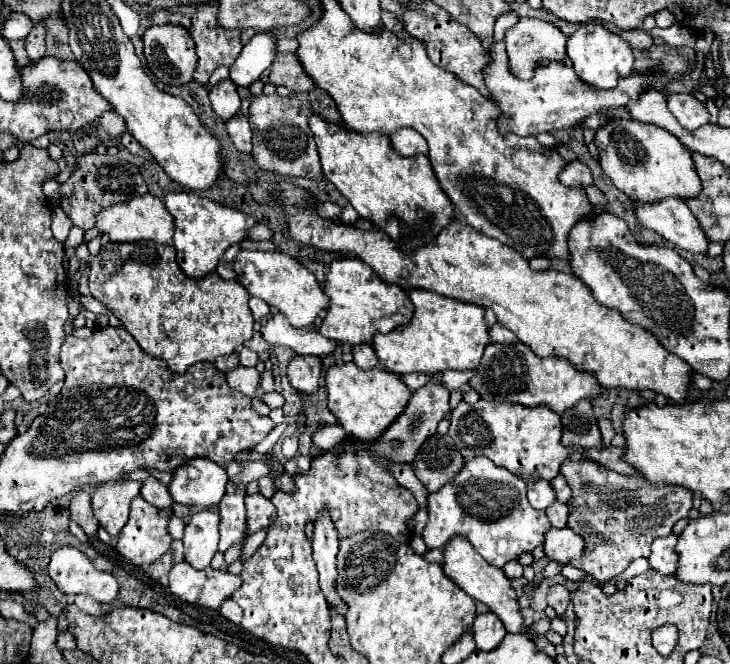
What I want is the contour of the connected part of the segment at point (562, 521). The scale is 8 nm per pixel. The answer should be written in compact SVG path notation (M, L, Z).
M554 502L552 506L546 508L546 516L548 516L548 520L550 520L550 524L554 528L564 528L566 526L566 518L568 518L568 504Z

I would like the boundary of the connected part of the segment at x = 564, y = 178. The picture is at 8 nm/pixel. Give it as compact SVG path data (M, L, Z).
M580 160L570 162L562 172L560 172L560 182L562 184L582 184L582 186L590 186L592 184L592 172L586 164L582 164Z

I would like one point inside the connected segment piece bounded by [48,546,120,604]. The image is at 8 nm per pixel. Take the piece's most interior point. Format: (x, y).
(72, 572)

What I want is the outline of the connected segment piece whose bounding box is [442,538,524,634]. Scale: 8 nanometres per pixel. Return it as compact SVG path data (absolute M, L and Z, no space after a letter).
M452 538L452 542L448 542L448 546L444 546L442 568L444 568L444 574L454 584L464 588L464 592L468 592L474 600L484 602L504 622L508 632L512 632L512 634L524 632L524 622L520 616L518 598L516 598L514 588L510 586L510 580L506 578L506 574L500 568L494 568L492 564L484 562L484 558L480 558L480 554L474 550L474 546L466 538Z

